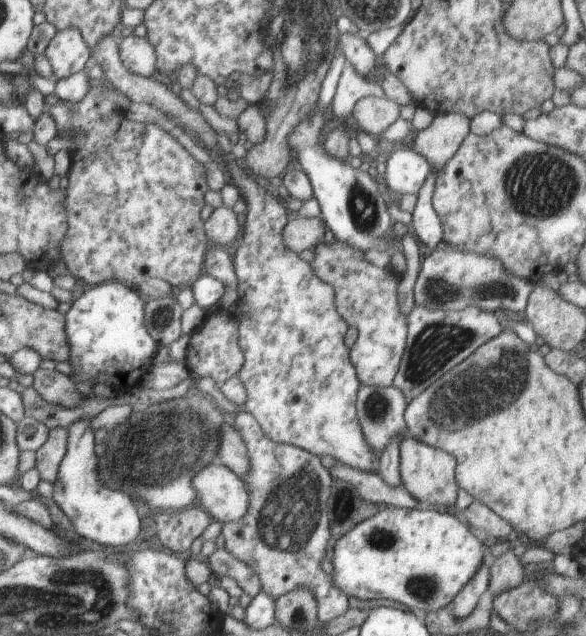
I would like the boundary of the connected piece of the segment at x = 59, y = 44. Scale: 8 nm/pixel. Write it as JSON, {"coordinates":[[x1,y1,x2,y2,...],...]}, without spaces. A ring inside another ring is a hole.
{"coordinates":[[75,28,59,30,48,43,44,55,59,82,73,74,81,75,93,57,81,32]]}

